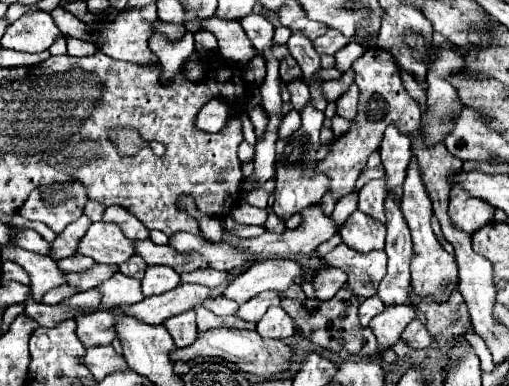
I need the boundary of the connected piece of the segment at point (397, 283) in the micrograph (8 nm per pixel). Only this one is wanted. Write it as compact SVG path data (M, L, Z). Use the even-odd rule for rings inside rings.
M390 195L384 201L386 209L386 255L388 255L388 273L378 287L378 295L386 307L402 305L410 293L410 257L412 257L412 241L410 229L402 219L400 205Z

